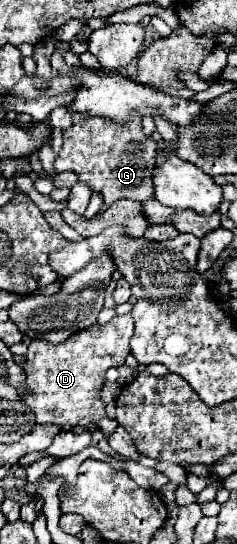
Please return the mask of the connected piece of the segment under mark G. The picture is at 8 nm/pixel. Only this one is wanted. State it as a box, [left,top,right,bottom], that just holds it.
[53,113,159,215]

